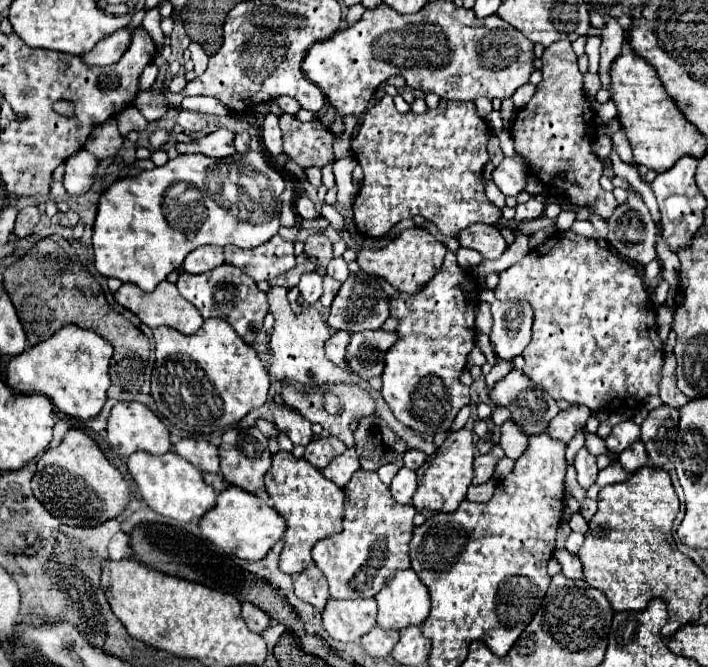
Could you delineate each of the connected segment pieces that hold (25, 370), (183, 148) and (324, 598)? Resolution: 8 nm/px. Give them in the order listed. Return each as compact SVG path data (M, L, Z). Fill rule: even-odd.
M67 325L47 341L13 357L7 367L7 385L19 393L39 393L53 401L53 405L75 419L95 419L107 399L109 361L113 347L93 331L77 325Z
M217 129L205 137L199 137L191 143L177 143L175 147L181 153L201 153L207 157L215 157L215 159L223 159L227 155L235 153L235 145L233 145L233 131L229 129Z
M309 565L303 573L295 575L295 595L319 611L325 609L329 601L329 589L323 573L319 573L315 565Z

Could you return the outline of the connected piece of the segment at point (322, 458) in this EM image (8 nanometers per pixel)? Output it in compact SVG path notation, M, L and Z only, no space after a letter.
M327 437L327 439L315 439L305 447L305 459L317 467L317 469L325 469L325 465L335 459L337 455L341 455L345 451L345 443L339 441L337 437Z

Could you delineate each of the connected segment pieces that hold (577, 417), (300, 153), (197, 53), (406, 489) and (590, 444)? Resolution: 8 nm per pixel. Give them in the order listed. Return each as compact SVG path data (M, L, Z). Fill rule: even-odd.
M571 405L567 411L559 411L551 423L547 425L547 435L551 439L559 439L563 443L569 443L579 427L585 425L591 411L583 405Z
M281 115L279 127L283 133L283 151L299 167L321 169L335 159L333 147L331 147L333 135L319 119L301 123L293 115Z
M191 43L189 45L189 51L191 51L191 61L195 63L195 73L201 75L205 69L207 69L207 53L201 49L201 45L197 43Z
M401 467L399 473L395 475L393 483L391 483L391 493L393 493L395 501L411 503L411 497L415 493L415 489L417 489L417 475L415 475L415 471Z
M587 433L587 441L585 441L585 447L589 449L589 453L593 455L605 455L607 453L607 447L605 447L605 441L597 435L589 435Z

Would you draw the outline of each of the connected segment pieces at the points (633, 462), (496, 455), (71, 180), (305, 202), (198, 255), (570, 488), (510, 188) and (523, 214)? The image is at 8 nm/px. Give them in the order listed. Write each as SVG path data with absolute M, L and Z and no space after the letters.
M635 441L633 445L629 445L623 453L619 453L619 463L623 465L625 471L629 473L635 473L637 469L645 467L647 465L647 451L645 451L645 445L641 441Z
M491 433L490 442L493 445L491 450L486 455L475 457L475 463L473 463L473 469L475 469L475 473L473 473L473 485L481 485L487 479L491 479L497 461L505 456L502 448L498 444L495 444L498 440Z
M85 149L71 155L65 161L65 179L63 179L67 193L69 195L87 193L95 181L97 165L99 165L99 161L95 157L91 157L91 153L87 153Z
M305 195L295 197L295 213L299 213L299 217L303 217L303 219L315 219L317 217L313 203Z
M205 245L205 247L199 247L199 249L191 251L185 257L183 269L187 273L205 273L205 271L211 271L219 265L223 265L223 247Z
M567 465L567 475L565 475L564 485L565 491L573 495L577 501L579 501L581 495L585 495L585 489L579 487L579 483L577 482L577 473L575 473L573 465Z
M505 157L501 165L493 171L495 185L501 189L503 195L511 195L511 197L517 197L521 191L525 191L527 177L529 177L527 167L511 157Z
M531 197L527 203L517 205L515 211L517 211L517 213L515 213L515 221L519 221L519 223L531 223L531 221L535 221L535 219L541 217L541 213L543 213L543 203L539 203L537 199Z

